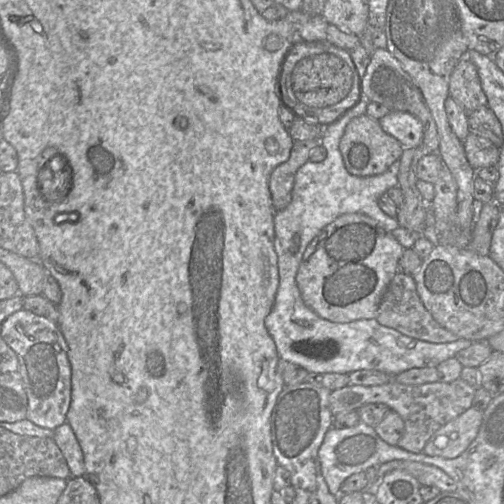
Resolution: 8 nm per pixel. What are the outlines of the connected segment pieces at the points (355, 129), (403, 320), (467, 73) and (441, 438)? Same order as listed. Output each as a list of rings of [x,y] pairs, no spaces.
[[[364,114],[346,126],[339,150],[349,174],[370,177],[384,173],[395,161],[400,160],[404,148],[394,137],[383,131],[378,120]]]
[[[396,273],[385,290],[375,319],[379,324],[392,328],[405,336],[430,343],[449,343],[461,339],[441,327],[433,319],[417,293],[413,277],[401,273]]]
[[[466,57],[458,61],[449,80],[449,96],[467,113],[487,106],[476,66]]]
[[[471,406],[434,432],[422,452],[446,459],[458,457],[476,438],[482,418],[483,411]]]

